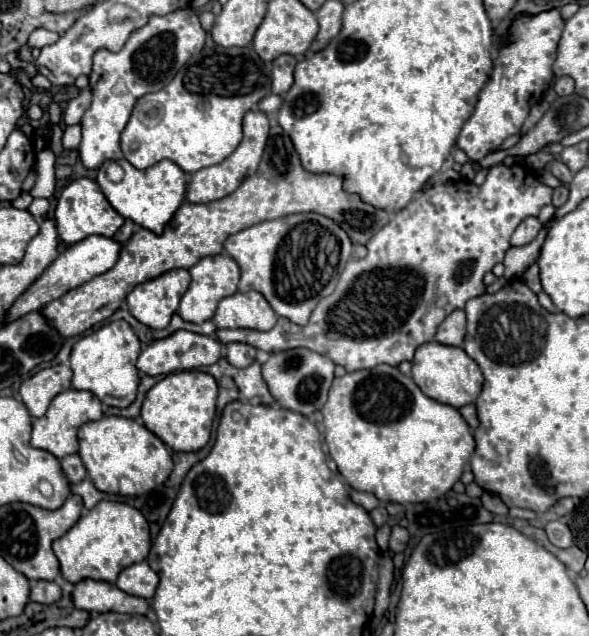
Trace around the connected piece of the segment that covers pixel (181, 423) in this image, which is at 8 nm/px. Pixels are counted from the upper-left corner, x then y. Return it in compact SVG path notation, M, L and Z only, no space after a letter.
M200 370L172 372L154 384L142 404L142 422L154 432L166 446L180 452L194 452L206 446L216 414L218 384L216 380Z

